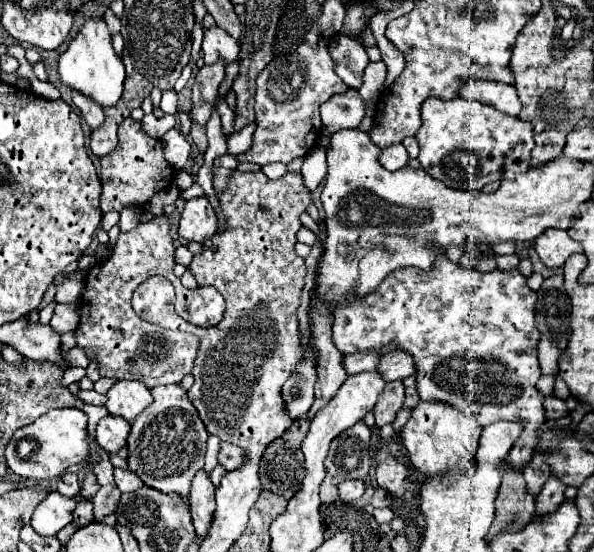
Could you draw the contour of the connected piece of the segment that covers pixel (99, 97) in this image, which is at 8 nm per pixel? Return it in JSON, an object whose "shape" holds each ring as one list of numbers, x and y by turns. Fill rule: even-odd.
{"shape":[[101,17,87,19,83,27,77,31,75,39,67,47,67,51,59,59,59,75,65,85,71,89,89,95,101,107,111,107,121,99,123,81,125,81,125,67,111,45,111,33]]}

